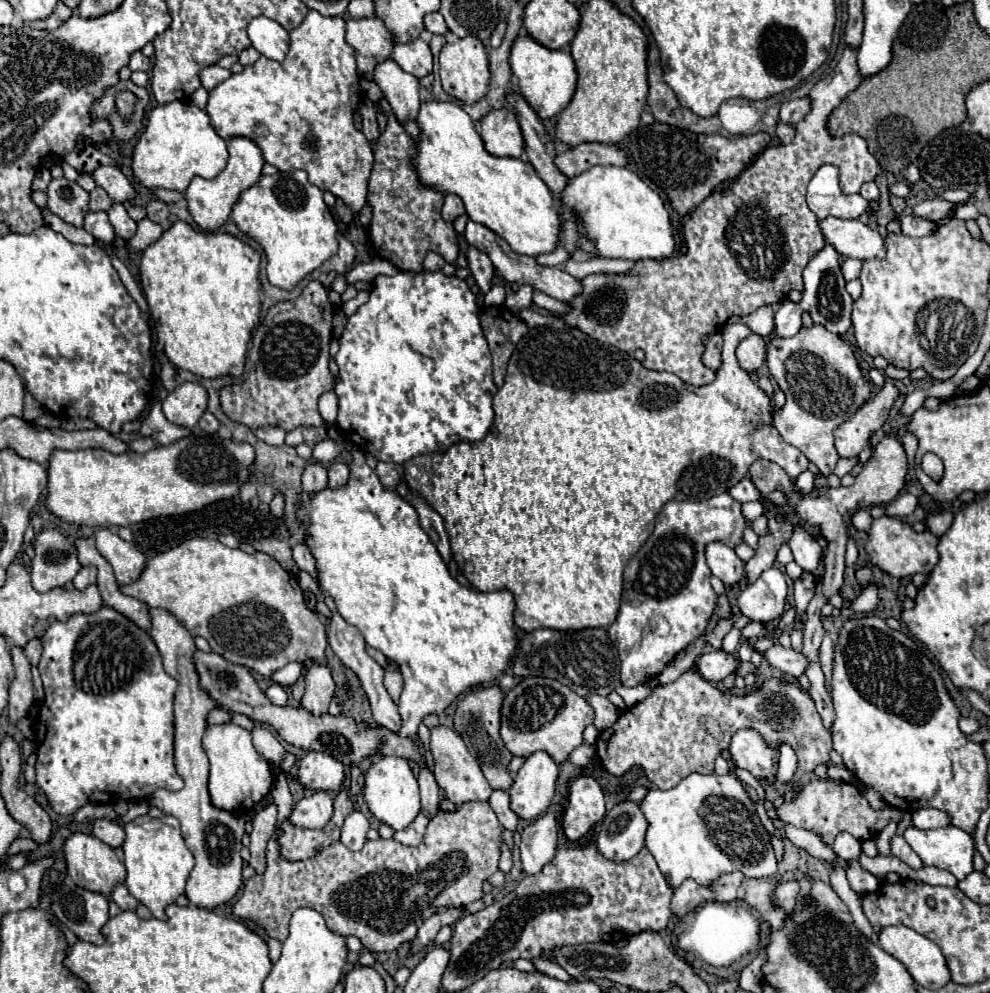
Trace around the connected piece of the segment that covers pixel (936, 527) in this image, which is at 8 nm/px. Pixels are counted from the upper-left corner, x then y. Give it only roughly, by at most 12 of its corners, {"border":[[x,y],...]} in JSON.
{"border":[[953,512],[927,518],[927,528],[943,536],[953,524]]}

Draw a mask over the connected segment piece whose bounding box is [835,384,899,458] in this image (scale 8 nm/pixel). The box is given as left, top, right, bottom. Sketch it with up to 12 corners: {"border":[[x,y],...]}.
{"border":[[885,384],[835,430],[841,458],[861,454],[889,420],[899,390]]}

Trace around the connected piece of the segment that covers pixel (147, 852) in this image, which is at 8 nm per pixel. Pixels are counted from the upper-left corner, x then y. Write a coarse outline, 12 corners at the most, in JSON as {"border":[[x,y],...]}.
{"border":[[179,820],[125,826],[125,886],[155,918],[183,894],[195,858]]}

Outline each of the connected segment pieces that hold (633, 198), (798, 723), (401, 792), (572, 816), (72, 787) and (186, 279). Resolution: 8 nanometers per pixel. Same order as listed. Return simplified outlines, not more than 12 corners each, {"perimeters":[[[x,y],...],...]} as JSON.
{"perimeters":[[[593,166],[563,192],[563,230],[541,266],[577,250],[575,218],[601,258],[663,260],[663,198],[629,168]],[[695,666],[599,734],[609,774],[669,790],[711,774],[741,728],[799,768],[831,734],[803,688],[721,692]],[[379,756],[365,774],[371,814],[393,830],[421,812],[409,762]],[[591,776],[569,786],[561,826],[583,838],[605,814],[601,786]],[[115,608],[47,628],[37,786],[181,790],[177,680]],[[177,220],[141,286],[175,368],[241,376],[261,256]]]}

